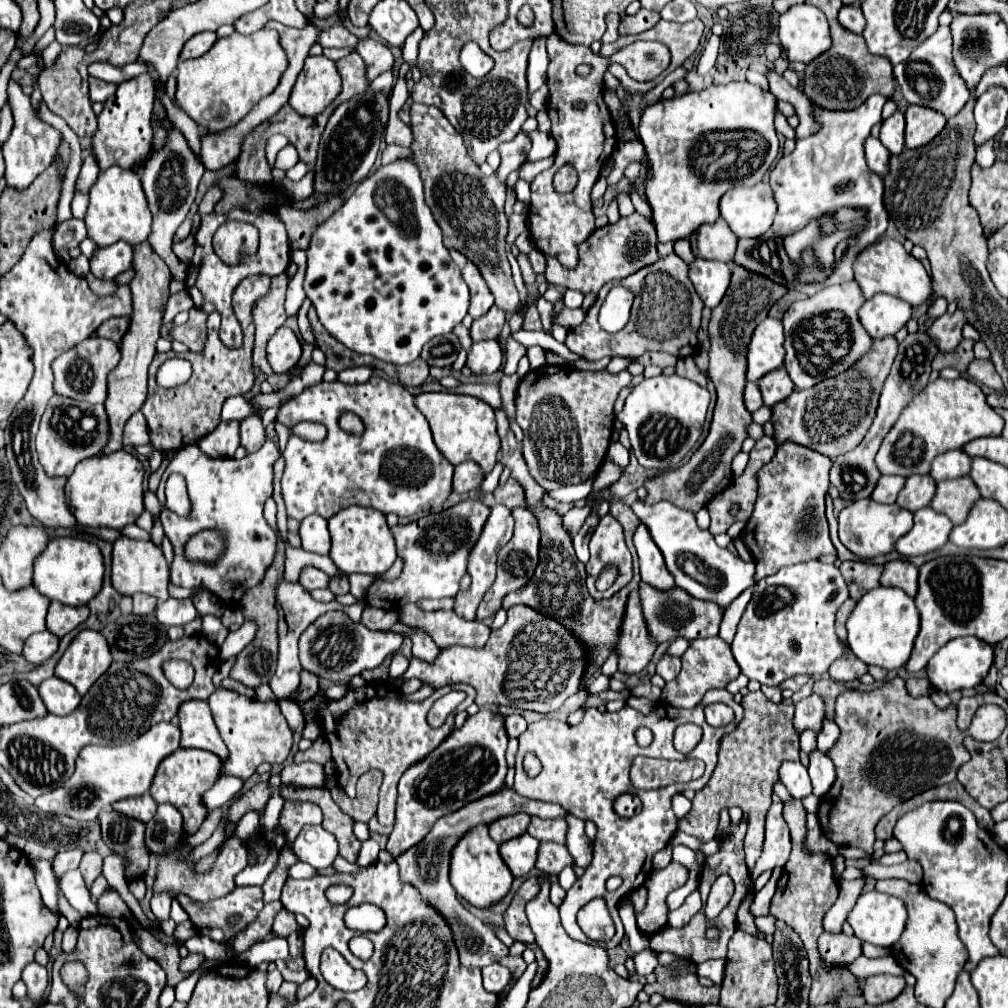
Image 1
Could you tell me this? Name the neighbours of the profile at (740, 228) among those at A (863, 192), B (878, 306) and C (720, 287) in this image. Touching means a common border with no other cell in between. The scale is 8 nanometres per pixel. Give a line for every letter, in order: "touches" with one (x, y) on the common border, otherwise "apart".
A: touches (776, 208)
B: apart
C: apart

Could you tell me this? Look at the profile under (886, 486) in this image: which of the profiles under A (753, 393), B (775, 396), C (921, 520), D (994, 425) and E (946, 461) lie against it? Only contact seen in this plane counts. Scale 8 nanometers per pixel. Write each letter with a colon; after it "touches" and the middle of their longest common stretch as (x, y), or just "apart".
A: apart
B: apart
C: apart
D: touches (895, 474)
E: apart

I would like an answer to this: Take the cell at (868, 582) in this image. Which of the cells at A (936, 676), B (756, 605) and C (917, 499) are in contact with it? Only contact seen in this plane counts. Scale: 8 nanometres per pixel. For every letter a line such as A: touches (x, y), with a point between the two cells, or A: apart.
A: apart
B: touches (844, 581)
C: apart

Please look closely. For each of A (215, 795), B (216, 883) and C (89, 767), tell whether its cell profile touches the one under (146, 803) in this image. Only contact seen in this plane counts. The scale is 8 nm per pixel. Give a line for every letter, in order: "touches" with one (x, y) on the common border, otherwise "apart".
A: apart
B: touches (153, 815)
C: touches (130, 797)

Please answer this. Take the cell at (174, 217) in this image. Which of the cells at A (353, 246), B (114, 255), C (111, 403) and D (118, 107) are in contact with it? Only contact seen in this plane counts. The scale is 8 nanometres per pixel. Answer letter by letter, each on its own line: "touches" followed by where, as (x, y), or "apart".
A: apart
B: apart
C: touches (161, 258)
D: touches (147, 157)

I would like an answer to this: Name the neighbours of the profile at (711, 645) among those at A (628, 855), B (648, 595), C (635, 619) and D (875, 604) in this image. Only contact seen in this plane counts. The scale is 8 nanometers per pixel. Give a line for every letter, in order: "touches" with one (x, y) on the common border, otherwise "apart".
A: touches (694, 706)
B: touches (704, 638)
C: apart
D: apart

